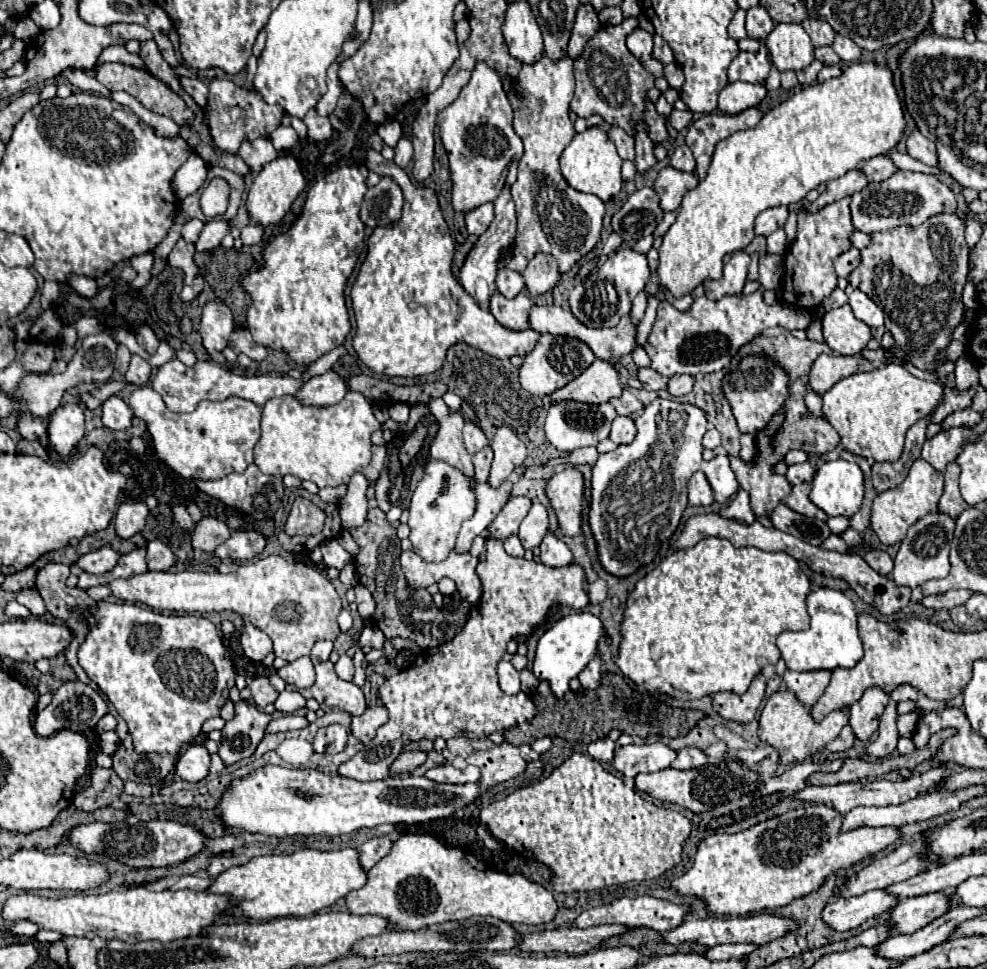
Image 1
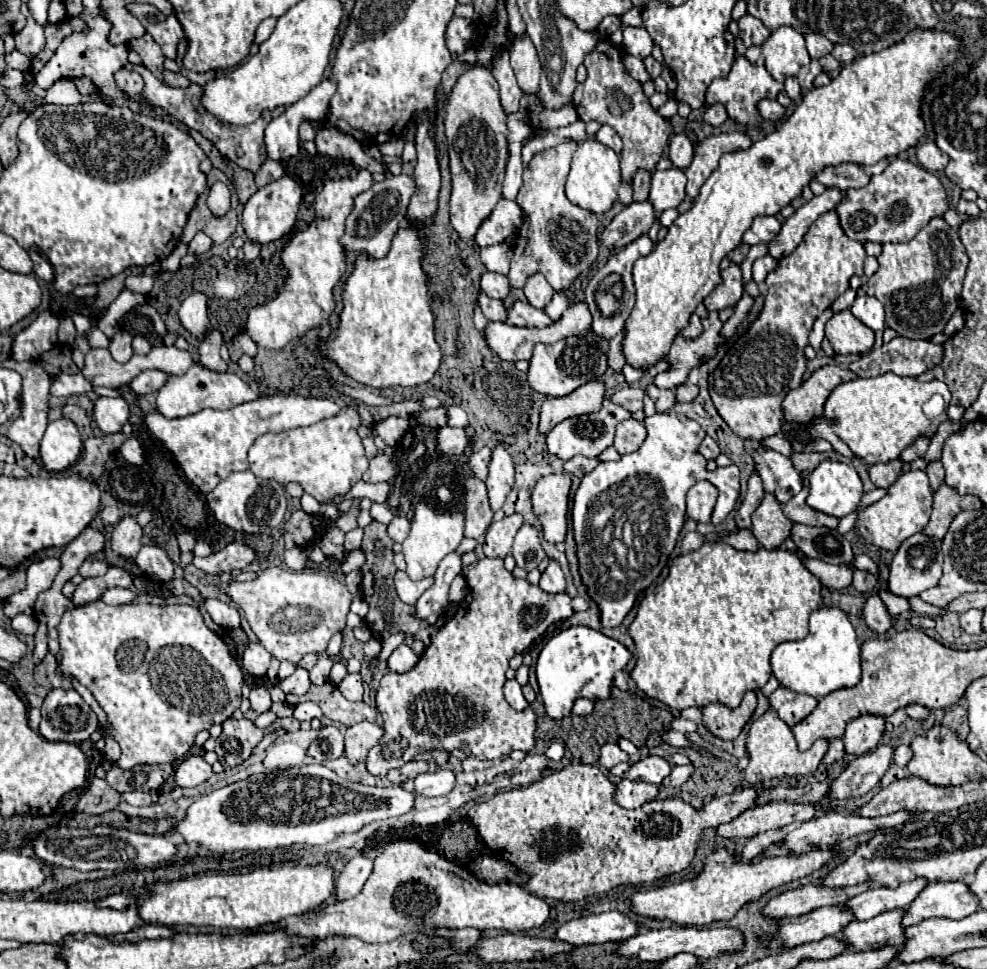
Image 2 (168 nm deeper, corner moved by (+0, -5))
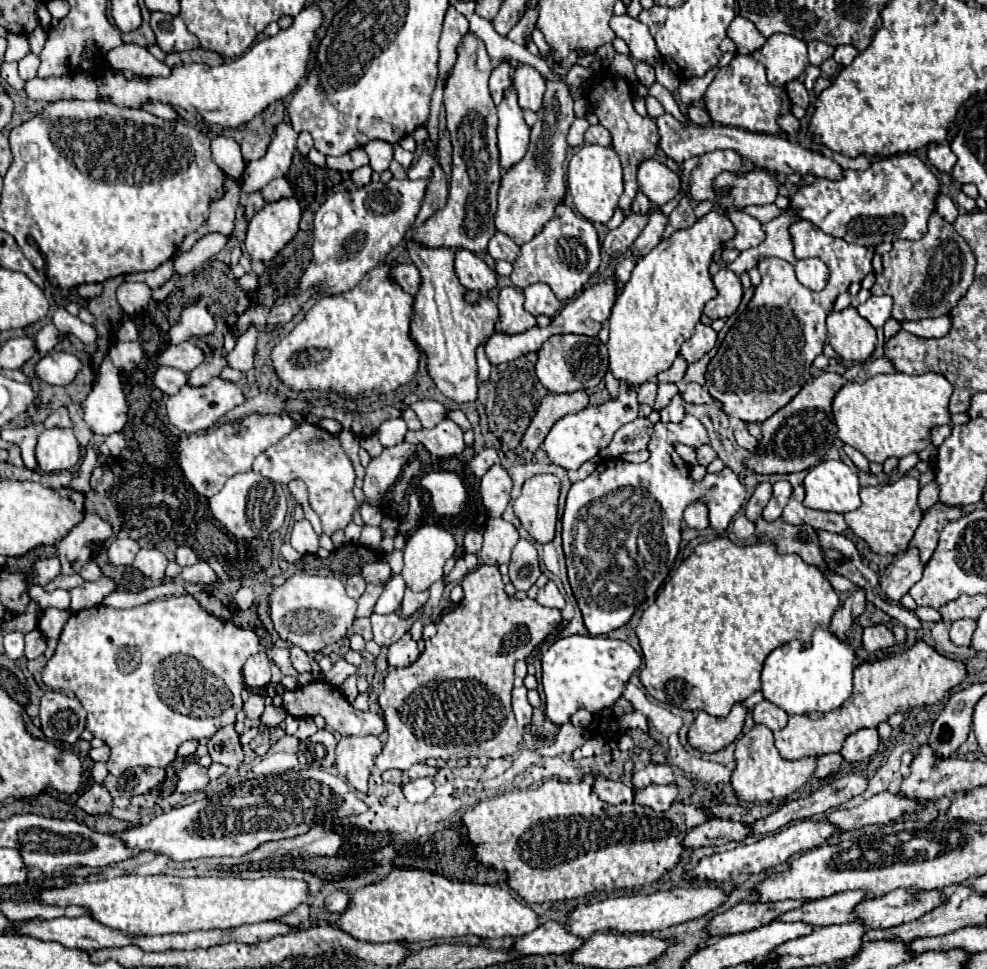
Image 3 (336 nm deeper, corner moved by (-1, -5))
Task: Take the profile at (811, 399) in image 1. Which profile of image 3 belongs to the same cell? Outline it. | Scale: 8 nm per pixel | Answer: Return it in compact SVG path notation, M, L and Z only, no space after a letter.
M845 445L843 449L845 449L845 453L849 455L849 459L855 463L857 469L861 469L861 471L865 471L865 473L871 473L871 471L869 471L869 461L865 459L863 453L859 453L857 449L853 449L853 447L849 447L849 445Z

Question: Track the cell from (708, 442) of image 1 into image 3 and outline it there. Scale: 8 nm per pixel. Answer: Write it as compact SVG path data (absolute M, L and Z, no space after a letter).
M701 445L701 447L697 447L697 463L699 463L699 465L707 467L715 457L717 457L717 455L715 455L715 451L713 451L711 445Z

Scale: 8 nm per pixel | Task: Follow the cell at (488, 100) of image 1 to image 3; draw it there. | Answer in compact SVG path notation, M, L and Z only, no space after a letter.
M471 31L457 49L457 61L445 83L447 129L453 143L453 177L447 205L433 213L415 233L413 241L437 247L465 247L473 253L487 253L487 243L495 235L493 217L497 211L497 189L501 183L501 167L497 153L497 107L489 95L489 75L493 63L485 51L485 43Z

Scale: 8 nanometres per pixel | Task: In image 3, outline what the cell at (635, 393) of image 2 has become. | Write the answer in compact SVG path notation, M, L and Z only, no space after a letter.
M649 381L649 383L643 383L637 391L639 395L639 403L647 403L647 405L653 405L655 401L655 395L657 395L657 383L655 381Z

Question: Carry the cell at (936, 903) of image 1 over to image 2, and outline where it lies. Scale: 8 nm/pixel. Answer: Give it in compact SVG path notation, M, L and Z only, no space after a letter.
M892 909L888 913L880 913L868 921L852 921L848 927L844 927L846 941L852 949L868 951L868 949L880 949L884 945L904 945L908 939L906 927L902 925L902 919L906 917L906 909Z

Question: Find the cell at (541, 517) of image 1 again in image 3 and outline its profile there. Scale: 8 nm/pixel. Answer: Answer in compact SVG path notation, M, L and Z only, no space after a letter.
M519 539L519 543L513 549L511 561L509 561L509 579L515 587L515 591L529 591L529 587L535 585L537 577L541 575L537 549L531 541Z

